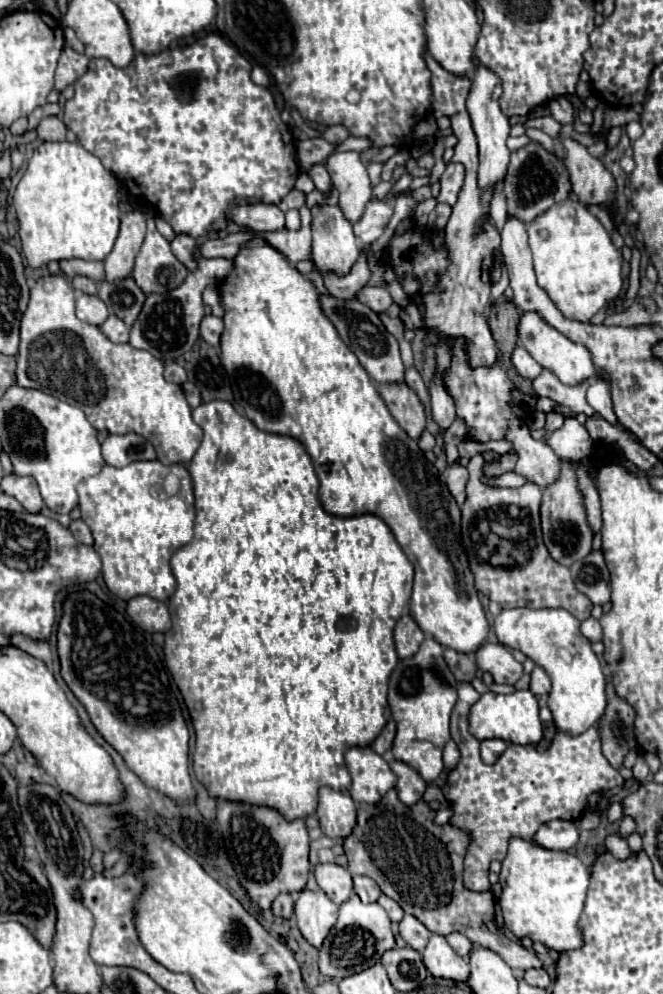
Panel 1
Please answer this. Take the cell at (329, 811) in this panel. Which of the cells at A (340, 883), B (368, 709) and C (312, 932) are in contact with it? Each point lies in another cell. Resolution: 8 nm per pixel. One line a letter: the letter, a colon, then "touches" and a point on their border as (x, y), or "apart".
A: apart
B: touches (318, 795)
C: apart

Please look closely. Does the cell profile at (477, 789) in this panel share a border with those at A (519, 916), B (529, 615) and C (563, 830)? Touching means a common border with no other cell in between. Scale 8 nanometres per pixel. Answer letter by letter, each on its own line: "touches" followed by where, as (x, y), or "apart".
A: touches (509, 843)
B: touches (577, 734)
C: touches (549, 821)

